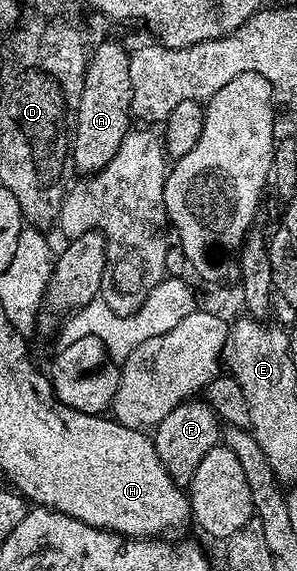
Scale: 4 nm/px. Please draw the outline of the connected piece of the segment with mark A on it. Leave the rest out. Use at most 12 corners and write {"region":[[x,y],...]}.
{"region":[[91,48],[72,165],[94,175],[133,126],[130,51]]}

